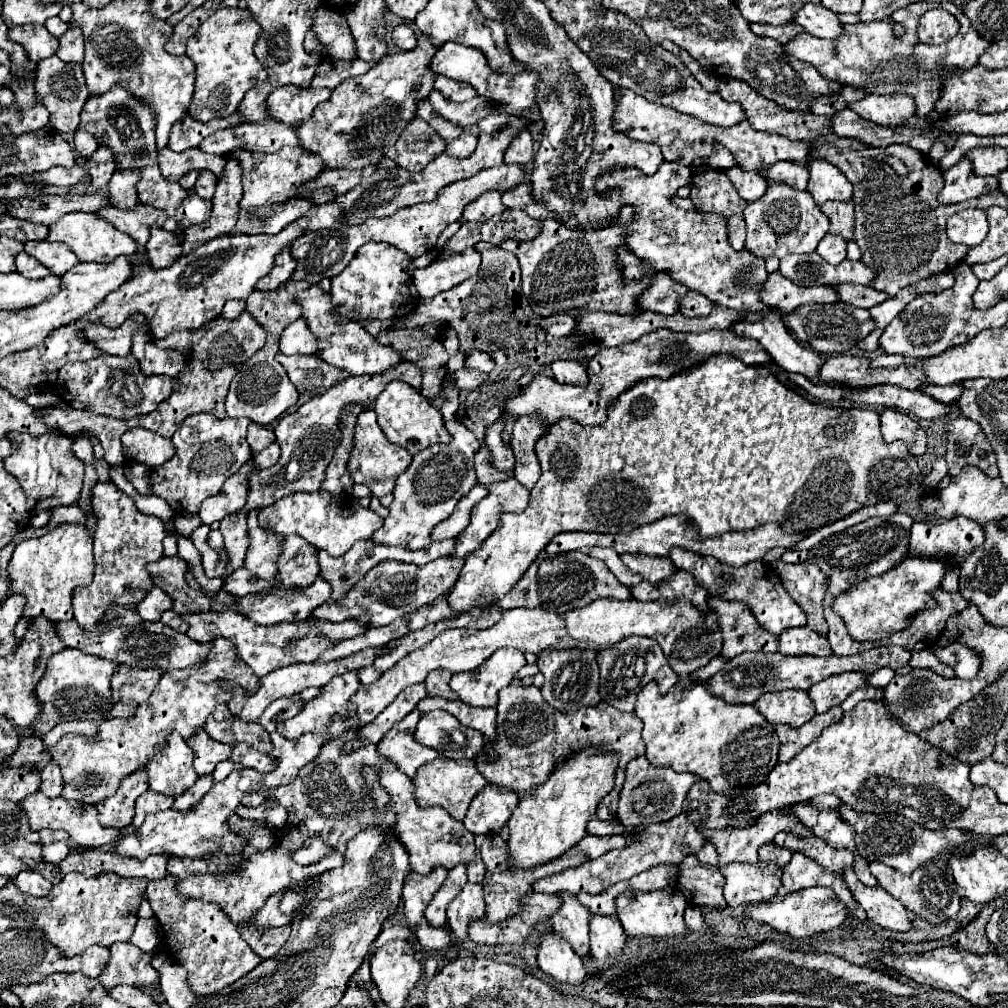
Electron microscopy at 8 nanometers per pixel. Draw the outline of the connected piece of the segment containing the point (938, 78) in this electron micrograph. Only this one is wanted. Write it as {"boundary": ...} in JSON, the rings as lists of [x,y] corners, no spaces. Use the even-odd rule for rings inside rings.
{"boundary":[[[917,1],[911,3],[897,13],[891,15],[887,21],[875,21],[875,23],[855,23],[855,25],[843,25],[843,31],[835,39],[817,39],[809,33],[801,33],[793,37],[789,43],[783,45],[787,53],[791,53],[797,59],[803,59],[811,63],[819,73],[823,73],[825,79],[837,81],[841,85],[851,85],[855,89],[877,95],[895,95],[895,93],[907,93],[915,99],[915,117],[925,119],[931,111],[935,101],[941,95],[943,77],[953,69],[971,69],[977,65],[977,59],[983,55],[983,51],[989,47],[989,41],[983,41],[973,29],[969,19],[959,11],[959,7],[951,1],[939,1],[939,3],[927,3]],[[927,9],[945,9],[951,15],[955,15],[961,23],[961,33],[953,39],[941,43],[941,45],[925,45],[917,37],[917,21],[919,15],[923,15]],[[897,21],[905,25],[907,33],[897,39],[893,35],[891,23]]]}

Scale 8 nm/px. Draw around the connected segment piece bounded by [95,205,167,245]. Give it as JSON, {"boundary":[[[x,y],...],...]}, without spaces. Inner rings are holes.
{"boundary":[[[111,205],[95,211],[95,215],[99,215],[101,219],[109,221],[115,229],[127,233],[129,237],[133,237],[139,245],[145,245],[149,239],[149,229],[151,225],[163,225],[163,221],[167,219],[167,215],[151,205],[137,205],[131,211],[119,211]]]}

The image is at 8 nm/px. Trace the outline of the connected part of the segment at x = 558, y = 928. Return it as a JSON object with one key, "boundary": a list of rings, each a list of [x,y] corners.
{"boundary":[[[561,895],[563,907],[551,919],[553,931],[563,937],[579,957],[587,957],[591,953],[589,947],[589,917],[587,909],[575,901],[575,895]]]}

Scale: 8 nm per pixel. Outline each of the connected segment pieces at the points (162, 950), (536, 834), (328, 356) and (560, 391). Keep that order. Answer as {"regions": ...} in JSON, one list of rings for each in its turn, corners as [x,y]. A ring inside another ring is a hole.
{"regions":[[[[115,943],[109,947],[109,963],[99,975],[99,983],[109,991],[117,985],[133,987],[155,987],[159,985],[159,971],[153,969],[151,961],[155,957],[171,959],[167,943],[159,943],[153,951],[141,951],[133,943]]],[[[581,753],[575,761],[555,769],[531,797],[519,799],[519,805],[507,823],[507,869],[531,869],[549,863],[575,847],[587,835],[587,823],[597,811],[597,803],[613,785],[615,765],[617,761],[609,753]]],[[[311,285],[303,293],[299,293],[299,303],[303,307],[303,317],[307,319],[309,329],[315,333],[319,341],[319,355],[329,365],[345,369],[351,375],[363,375],[363,373],[373,375],[373,373],[383,373],[387,369],[393,369],[401,363],[403,357],[395,349],[381,345],[373,335],[369,335],[363,329],[363,323],[359,323],[357,319],[339,317],[331,303],[331,295],[323,293],[319,285]]],[[[657,329],[653,333],[643,335],[637,341],[629,341],[617,347],[603,347],[595,353],[595,357],[589,361],[589,385],[579,389],[571,385],[557,383],[551,377],[537,375],[527,389],[505,403],[503,415],[491,423],[485,431],[485,445],[489,449],[491,465],[495,465],[499,471],[511,471],[515,467],[515,455],[511,443],[503,441],[503,429],[509,419],[519,419],[525,415],[537,415],[545,423],[545,427],[555,425],[561,419],[573,419],[581,425],[601,425],[607,421],[607,409],[609,405],[627,389],[631,389],[635,383],[649,379],[649,377],[661,377],[669,379],[683,369],[689,369],[693,365],[699,365],[707,361],[713,355],[731,355],[741,359],[747,365],[765,365],[767,363],[767,351],[753,339],[745,339],[735,335],[731,329],[725,331],[707,331],[707,333],[675,333],[669,329]]]]}

